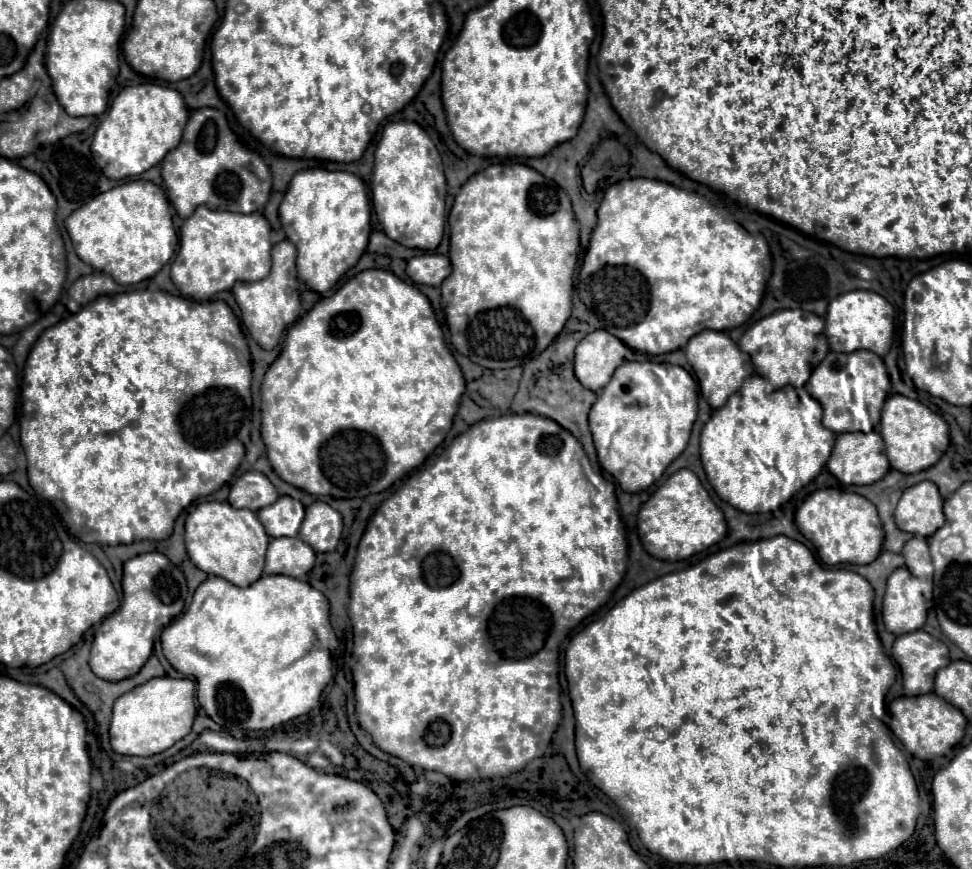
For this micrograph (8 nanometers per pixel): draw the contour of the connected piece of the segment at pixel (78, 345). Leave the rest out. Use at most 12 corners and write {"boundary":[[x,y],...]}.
{"boundary":[[136,289],[26,359],[28,481],[82,543],[234,477],[224,301]]}

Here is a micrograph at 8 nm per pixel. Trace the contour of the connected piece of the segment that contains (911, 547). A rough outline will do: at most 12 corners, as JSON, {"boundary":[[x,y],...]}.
{"boundary":[[912,537],[904,545],[912,575],[932,575],[930,537]]}

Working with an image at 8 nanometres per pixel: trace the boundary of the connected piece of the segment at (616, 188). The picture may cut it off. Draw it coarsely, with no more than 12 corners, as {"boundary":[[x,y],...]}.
{"boundary":[[636,177],[598,209],[580,293],[648,355],[750,319],[766,239]]}

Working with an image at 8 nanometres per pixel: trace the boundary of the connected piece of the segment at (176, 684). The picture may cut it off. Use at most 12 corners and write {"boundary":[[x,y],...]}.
{"boundary":[[156,677],[116,699],[110,745],[150,757],[192,729],[194,683]]}

